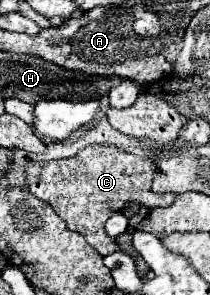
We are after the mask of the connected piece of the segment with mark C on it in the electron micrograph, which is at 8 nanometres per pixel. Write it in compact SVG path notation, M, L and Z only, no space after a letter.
M94 144L80 150L76 156L52 162L28 162L26 164L26 188L36 198L44 200L54 208L54 212L68 224L70 230L80 232L90 246L94 246L102 256L118 250L116 240L104 232L104 222L120 212L126 204L138 202L154 210L160 206L170 206L178 194L154 194L150 190L156 164L150 158L140 158L122 152L114 146Z

